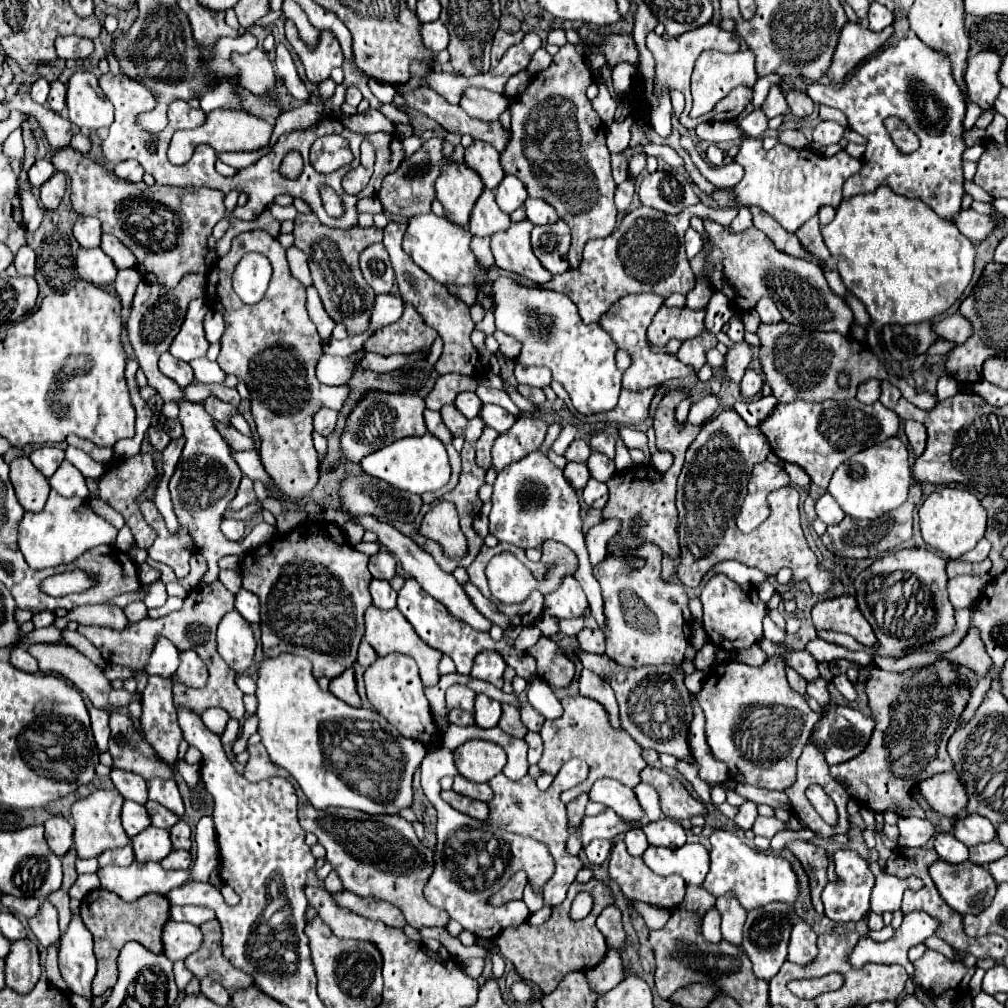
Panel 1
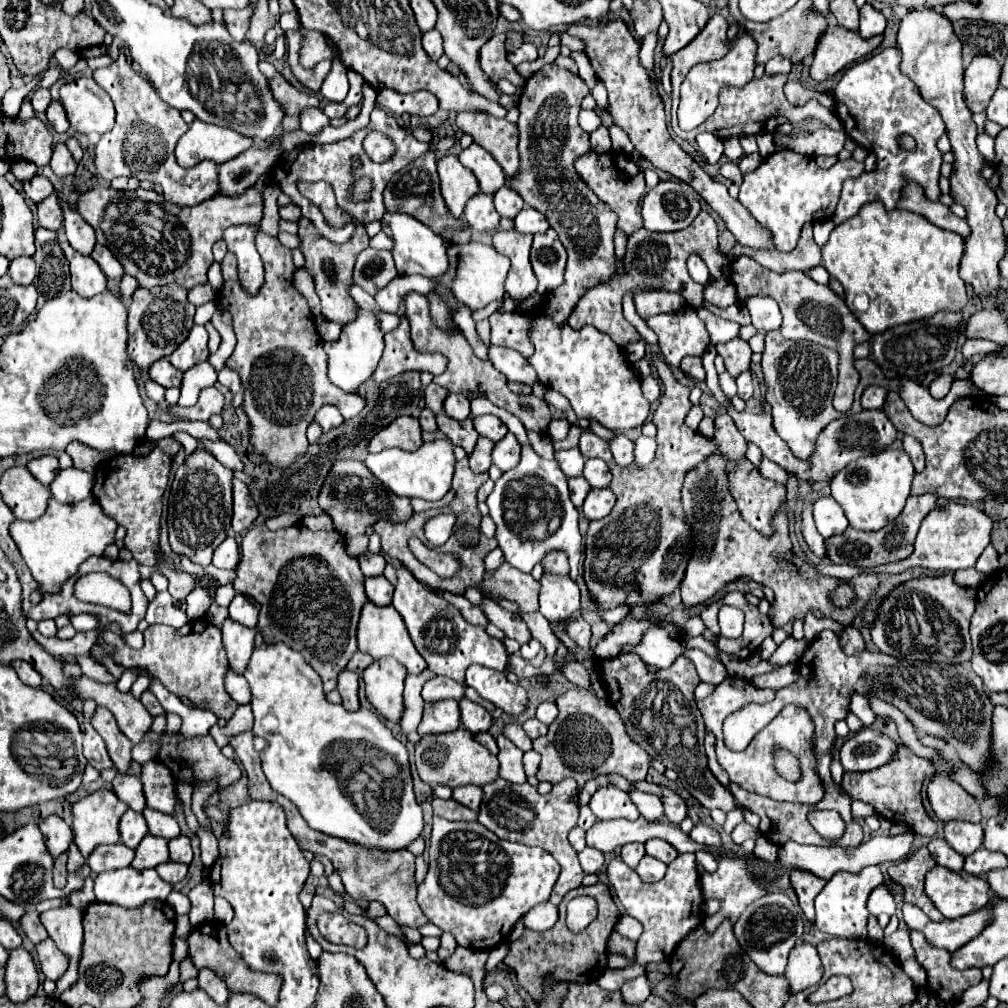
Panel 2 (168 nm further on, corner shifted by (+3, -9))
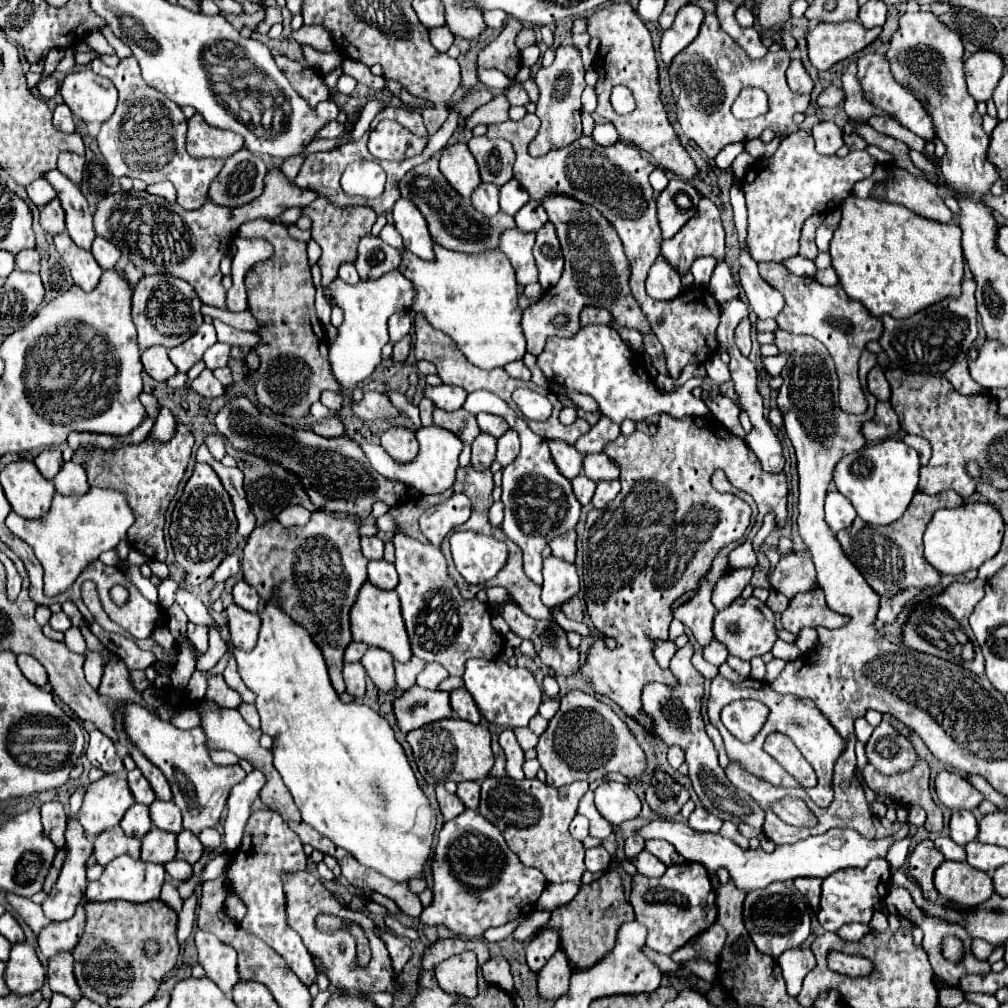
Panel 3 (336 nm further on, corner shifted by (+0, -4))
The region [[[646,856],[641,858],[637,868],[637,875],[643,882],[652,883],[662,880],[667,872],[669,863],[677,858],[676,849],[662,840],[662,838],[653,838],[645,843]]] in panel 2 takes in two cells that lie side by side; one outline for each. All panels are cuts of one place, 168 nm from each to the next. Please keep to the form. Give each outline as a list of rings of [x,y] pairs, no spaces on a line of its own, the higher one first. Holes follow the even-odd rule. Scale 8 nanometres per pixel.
[[[653,838],[645,843],[646,855],[653,856],[653,858],[657,858],[657,860],[661,860],[661,862],[669,865],[669,863],[673,862],[675,858],[677,858],[678,852],[676,849],[666,842],[662,840],[662,838]]]
[[[646,855],[641,858],[639,865],[634,869],[643,882],[652,883],[664,878],[668,865],[657,860],[657,858],[653,858],[653,856]]]

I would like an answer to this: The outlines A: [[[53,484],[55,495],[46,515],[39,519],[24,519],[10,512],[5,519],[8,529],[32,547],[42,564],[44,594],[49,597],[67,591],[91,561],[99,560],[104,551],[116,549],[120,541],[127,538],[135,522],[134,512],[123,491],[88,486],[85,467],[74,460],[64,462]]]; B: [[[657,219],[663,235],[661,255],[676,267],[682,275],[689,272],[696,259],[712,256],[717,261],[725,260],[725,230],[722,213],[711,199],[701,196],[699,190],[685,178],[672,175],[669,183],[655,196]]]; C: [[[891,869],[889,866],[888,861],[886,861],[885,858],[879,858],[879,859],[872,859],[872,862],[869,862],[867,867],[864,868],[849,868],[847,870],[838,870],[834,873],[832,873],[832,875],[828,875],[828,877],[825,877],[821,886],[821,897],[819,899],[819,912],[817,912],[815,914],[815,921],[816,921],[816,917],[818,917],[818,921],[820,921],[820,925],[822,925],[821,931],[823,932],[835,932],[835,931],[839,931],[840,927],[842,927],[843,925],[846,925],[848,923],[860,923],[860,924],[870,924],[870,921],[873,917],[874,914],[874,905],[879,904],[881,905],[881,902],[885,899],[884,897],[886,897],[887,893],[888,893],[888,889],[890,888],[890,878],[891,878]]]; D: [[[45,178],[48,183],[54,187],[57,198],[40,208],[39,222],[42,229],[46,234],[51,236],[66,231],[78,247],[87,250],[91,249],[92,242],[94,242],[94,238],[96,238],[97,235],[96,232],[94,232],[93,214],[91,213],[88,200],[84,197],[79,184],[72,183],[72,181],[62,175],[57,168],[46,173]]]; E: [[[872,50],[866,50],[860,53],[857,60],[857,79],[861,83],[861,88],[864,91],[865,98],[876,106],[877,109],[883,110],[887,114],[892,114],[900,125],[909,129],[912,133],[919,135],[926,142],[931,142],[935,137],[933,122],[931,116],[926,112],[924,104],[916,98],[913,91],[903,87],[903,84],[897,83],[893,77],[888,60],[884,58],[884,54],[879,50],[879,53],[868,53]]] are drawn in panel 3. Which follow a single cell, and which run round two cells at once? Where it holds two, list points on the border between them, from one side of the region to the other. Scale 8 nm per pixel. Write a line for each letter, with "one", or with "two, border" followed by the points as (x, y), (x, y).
A: two, border (89, 486), (82, 494), (65, 495), (55, 492)
B: two, border (701, 196), (697, 202), (696, 210), (691, 217), (673, 236), (663, 240)
C: one
D: two, border (57, 198), (64, 213), (64, 228), (66, 230)
E: one

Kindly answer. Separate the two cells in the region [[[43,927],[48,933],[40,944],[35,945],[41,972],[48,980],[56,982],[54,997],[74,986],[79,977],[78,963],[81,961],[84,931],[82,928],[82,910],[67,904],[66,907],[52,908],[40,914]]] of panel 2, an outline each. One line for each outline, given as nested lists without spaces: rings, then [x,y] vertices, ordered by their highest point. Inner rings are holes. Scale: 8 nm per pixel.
[[[67,904],[66,907],[52,908],[40,914],[43,927],[68,959],[68,968],[56,980],[54,997],[74,986],[79,977],[78,963],[81,961],[84,931],[82,928],[82,910]]]
[[[51,937],[35,945],[41,972],[48,980],[56,982],[68,968],[68,959],[62,954]]]

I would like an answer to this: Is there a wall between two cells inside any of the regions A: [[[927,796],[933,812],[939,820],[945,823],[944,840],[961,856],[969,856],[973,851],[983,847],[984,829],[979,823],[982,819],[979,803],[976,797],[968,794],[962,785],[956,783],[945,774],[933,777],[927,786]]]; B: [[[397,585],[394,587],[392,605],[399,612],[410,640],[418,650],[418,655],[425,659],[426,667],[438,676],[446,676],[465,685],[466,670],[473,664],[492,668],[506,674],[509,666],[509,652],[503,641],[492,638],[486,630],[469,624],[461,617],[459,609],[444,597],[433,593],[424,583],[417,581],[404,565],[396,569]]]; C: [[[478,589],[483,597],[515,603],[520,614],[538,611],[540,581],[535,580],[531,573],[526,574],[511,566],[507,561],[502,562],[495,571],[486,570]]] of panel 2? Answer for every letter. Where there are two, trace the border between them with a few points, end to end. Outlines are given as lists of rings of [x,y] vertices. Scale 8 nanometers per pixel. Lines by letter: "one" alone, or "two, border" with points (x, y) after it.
A: two, border (945, 823), (951, 819), (963, 819), (978, 823)
B: one
C: one

